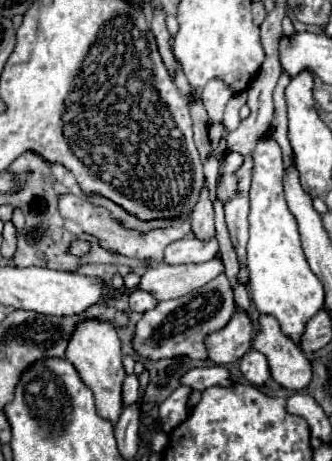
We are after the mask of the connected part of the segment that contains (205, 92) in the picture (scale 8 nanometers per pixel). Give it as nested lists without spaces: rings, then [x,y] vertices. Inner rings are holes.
[[[211,80],[203,90],[201,90],[201,100],[205,104],[207,116],[209,116],[209,124],[217,124],[223,120],[223,108],[231,98],[231,90],[227,84],[223,84],[221,80]]]

